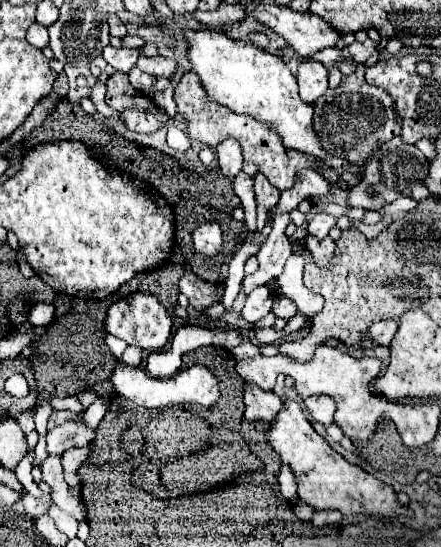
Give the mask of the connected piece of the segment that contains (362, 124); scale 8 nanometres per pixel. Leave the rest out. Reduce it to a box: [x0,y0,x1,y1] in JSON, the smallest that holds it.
[314,66,402,166]

